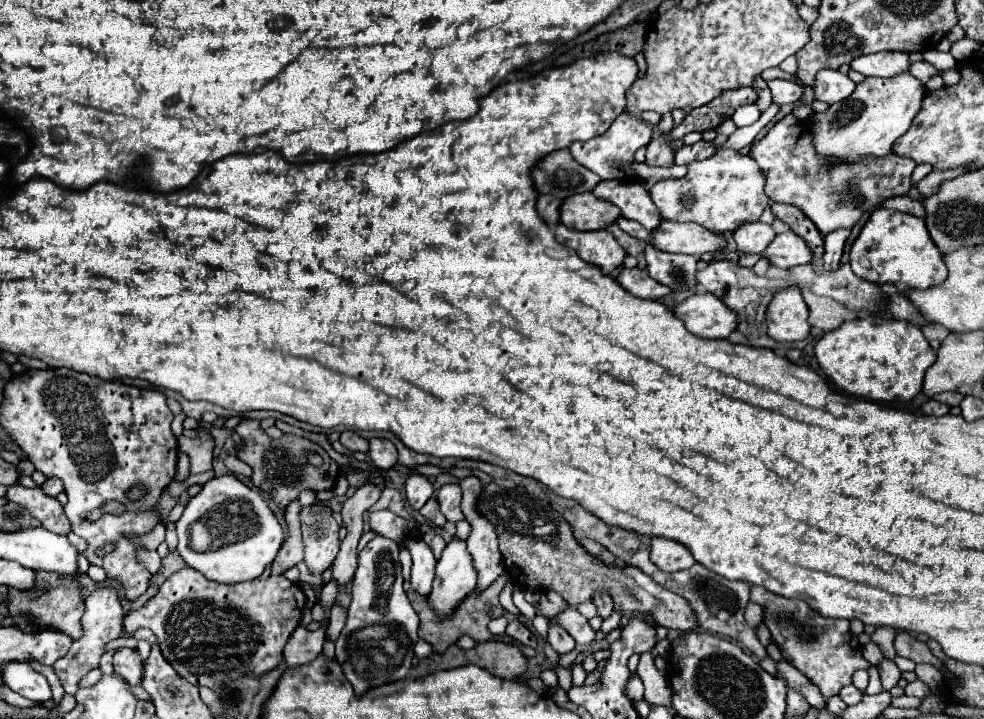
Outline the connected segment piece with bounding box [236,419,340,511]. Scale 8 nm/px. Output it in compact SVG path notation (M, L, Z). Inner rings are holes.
M250 419L240 421L240 425L236 427L236 433L242 439L242 449L236 449L236 455L238 455L238 459L242 459L244 463L248 463L252 467L250 481L260 491L268 493L282 511L288 507L288 503L296 501L298 495L306 489L314 491L314 493L334 489L334 483L340 475L340 467L336 465L336 461L332 461L328 457L328 453L320 445L316 445L304 437L296 437L296 435L284 435L284 441L274 441L260 429L260 425L256 421L250 421ZM306 453L318 453L324 463L320 467L310 465L306 461Z

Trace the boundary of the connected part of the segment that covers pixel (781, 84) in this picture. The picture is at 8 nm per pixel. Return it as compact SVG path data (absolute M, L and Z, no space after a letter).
M770 81L768 83L770 91L772 91L772 97L774 97L774 103L778 105L788 105L788 103L796 103L800 101L802 93L804 93L804 87L794 83L794 81Z

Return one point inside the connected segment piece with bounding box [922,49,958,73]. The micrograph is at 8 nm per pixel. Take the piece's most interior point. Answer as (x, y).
(942, 61)

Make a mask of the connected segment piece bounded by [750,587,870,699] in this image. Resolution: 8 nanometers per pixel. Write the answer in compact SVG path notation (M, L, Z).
M752 587L752 603L764 607L764 623L772 633L772 639L782 649L782 655L798 671L802 671L824 695L830 699L838 695L842 687L852 683L852 675L858 669L870 669L870 663L864 659L859 648L854 648L857 636L850 633L850 621L846 619L826 619L812 611L808 603L800 599L778 597L764 587Z

